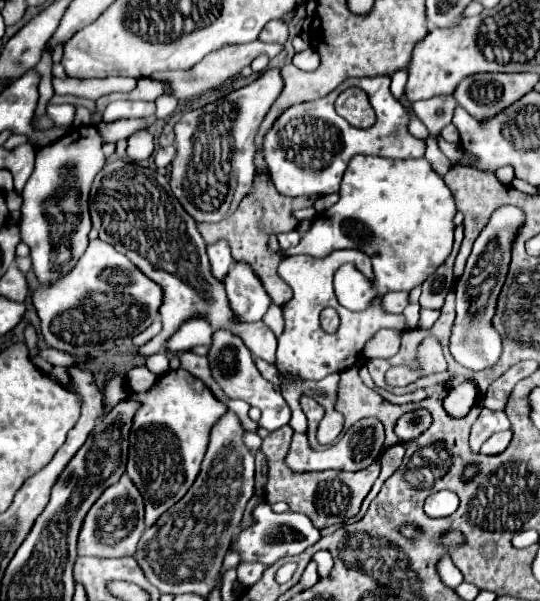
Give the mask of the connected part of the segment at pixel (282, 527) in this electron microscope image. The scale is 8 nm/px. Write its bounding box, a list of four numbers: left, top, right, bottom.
[234,503,322,565]

